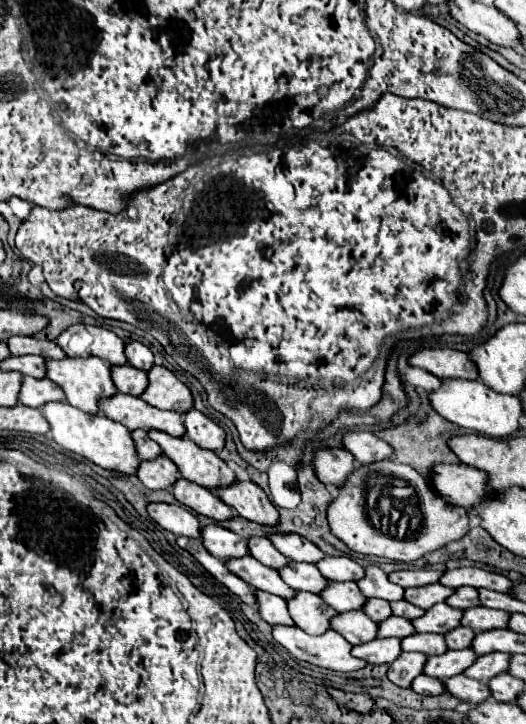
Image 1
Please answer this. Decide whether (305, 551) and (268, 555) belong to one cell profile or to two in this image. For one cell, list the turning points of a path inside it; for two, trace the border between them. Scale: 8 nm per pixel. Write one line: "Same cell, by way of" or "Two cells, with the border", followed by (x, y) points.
Two cells, with the border (269, 539), (269, 541), (272, 541), (272, 544), (274, 544), (274, 546), (282, 554), (284, 554), (285, 557), (291, 559), (291, 561)

